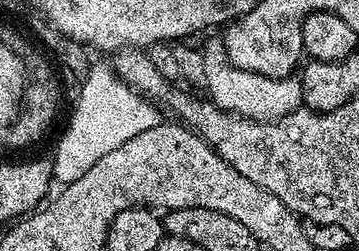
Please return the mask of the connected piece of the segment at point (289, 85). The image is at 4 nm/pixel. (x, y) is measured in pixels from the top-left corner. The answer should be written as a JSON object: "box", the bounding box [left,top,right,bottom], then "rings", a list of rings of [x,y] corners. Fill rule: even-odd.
{"box":[201,41,303,123],"rings":[[[219,41],[202,44],[201,50],[203,52],[203,60],[205,61],[205,81],[202,86],[207,90],[205,91],[206,98],[230,115],[240,115],[243,119],[268,123],[269,121],[277,121],[303,106],[303,90],[298,78],[274,79],[273,77],[265,77],[261,73],[251,73],[245,69],[237,69],[228,61],[223,44]]]}

